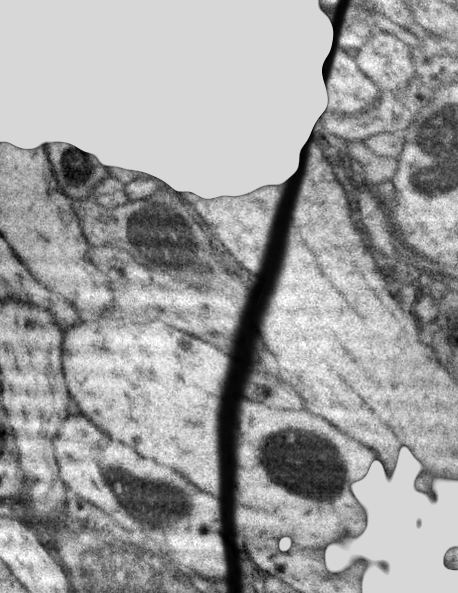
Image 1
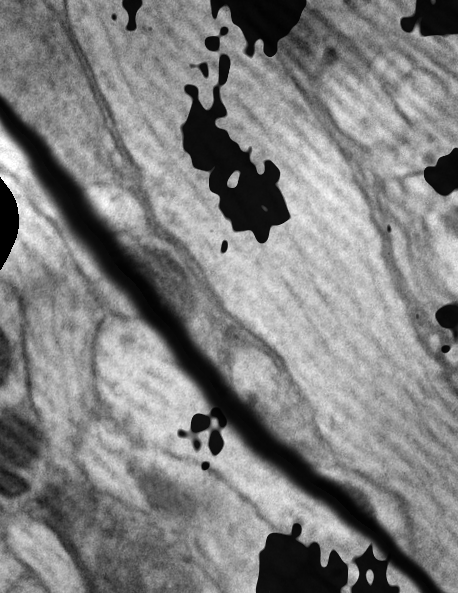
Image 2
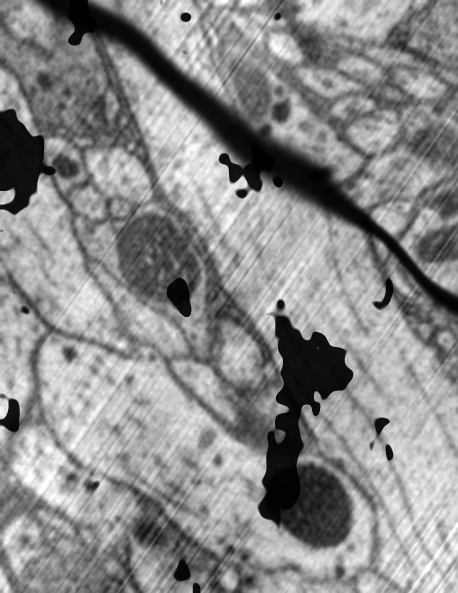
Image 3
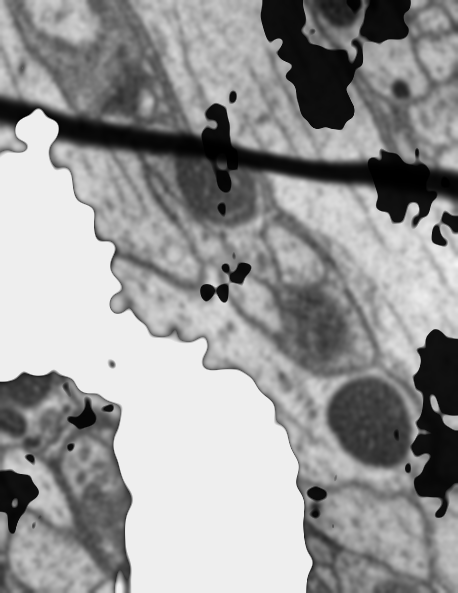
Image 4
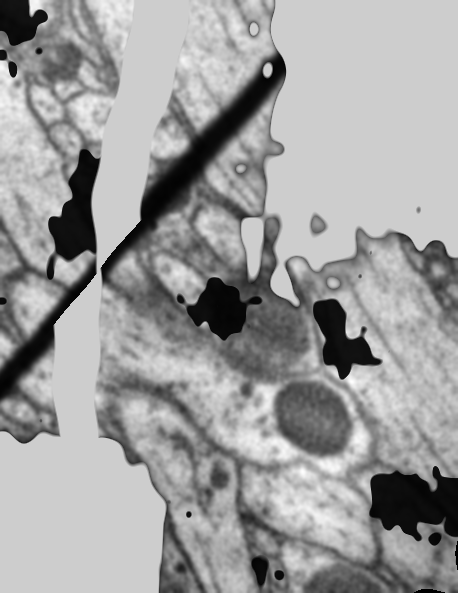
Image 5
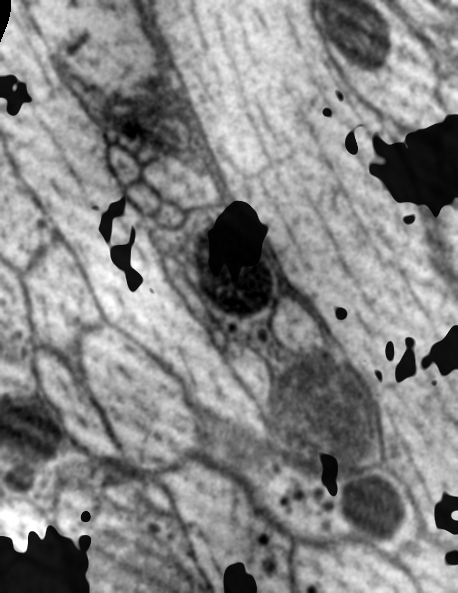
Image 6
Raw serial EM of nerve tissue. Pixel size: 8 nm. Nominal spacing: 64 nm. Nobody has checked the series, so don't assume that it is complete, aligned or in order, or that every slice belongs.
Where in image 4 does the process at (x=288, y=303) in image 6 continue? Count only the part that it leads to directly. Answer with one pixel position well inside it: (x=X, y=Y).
(x=300, y=268)

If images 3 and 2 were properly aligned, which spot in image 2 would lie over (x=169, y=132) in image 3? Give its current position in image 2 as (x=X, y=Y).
(x=163, y=162)

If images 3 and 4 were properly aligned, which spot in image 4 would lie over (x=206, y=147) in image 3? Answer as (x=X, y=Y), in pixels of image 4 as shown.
(x=242, y=127)

